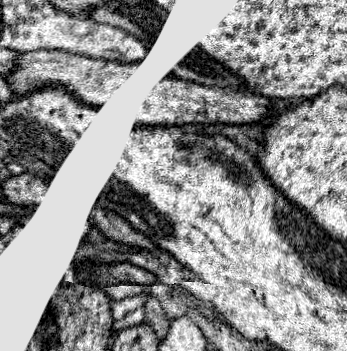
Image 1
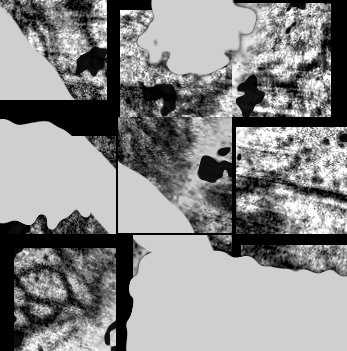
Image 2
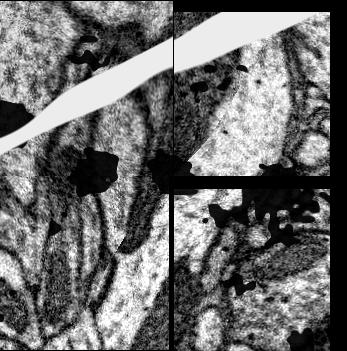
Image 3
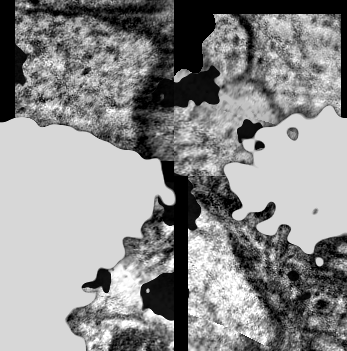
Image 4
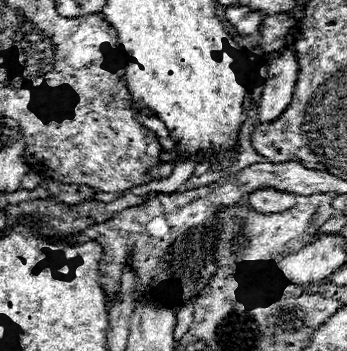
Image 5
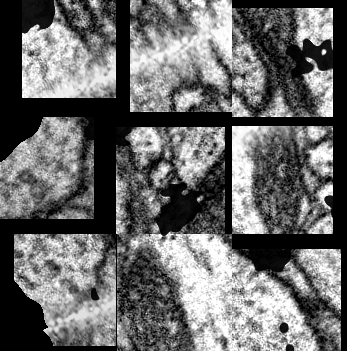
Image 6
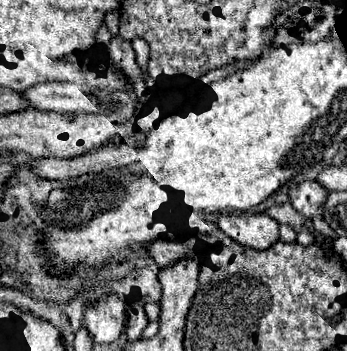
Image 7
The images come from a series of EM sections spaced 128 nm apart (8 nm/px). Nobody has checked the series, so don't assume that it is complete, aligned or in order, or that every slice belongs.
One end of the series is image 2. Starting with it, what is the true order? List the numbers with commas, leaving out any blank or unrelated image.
2, 4, 1, 3, 6, 7, 5

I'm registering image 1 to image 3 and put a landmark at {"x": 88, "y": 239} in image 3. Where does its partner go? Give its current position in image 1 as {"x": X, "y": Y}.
{"x": 138, "y": 54}

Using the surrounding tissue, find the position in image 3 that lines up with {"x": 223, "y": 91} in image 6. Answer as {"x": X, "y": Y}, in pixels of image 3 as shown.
{"x": 81, "y": 334}

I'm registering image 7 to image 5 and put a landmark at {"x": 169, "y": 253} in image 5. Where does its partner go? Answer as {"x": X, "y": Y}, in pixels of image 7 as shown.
{"x": 91, "y": 146}

